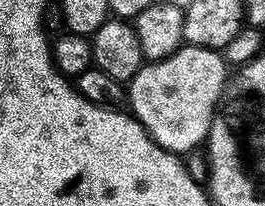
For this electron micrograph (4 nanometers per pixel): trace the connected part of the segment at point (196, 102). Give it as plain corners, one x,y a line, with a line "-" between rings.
183,46
168,58
143,63
128,85
128,108
164,150
175,154
201,149
228,79
228,65
210,48

